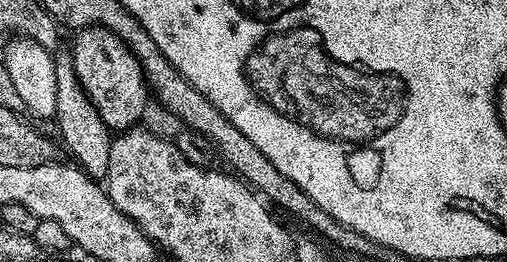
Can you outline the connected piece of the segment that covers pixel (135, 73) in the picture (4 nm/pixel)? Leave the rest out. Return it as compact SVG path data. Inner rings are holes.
M92 26L74 33L75 45L69 59L77 74L77 82L101 116L101 122L112 130L126 130L142 121L145 102L149 98L147 80L137 58L108 28Z

